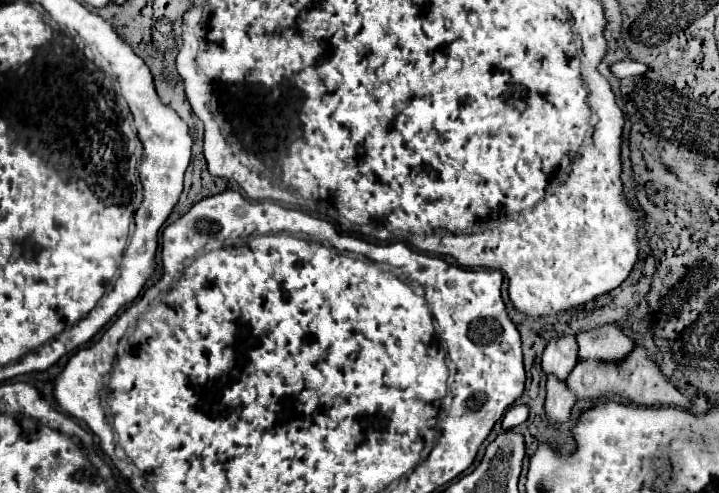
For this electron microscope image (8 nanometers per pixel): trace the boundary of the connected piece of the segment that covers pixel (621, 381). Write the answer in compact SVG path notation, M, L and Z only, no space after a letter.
M634 349L624 361L616 363L598 363L598 361L582 361L576 363L576 367L572 369L570 377L566 379L568 387L572 387L572 393L576 395L578 401L582 399L590 399L596 401L598 397L606 397L606 395L618 395L624 399L630 399L636 405L644 405L644 407L682 407L688 409L690 401L676 391L674 385L670 385L654 367L654 363L646 357L646 351L642 349Z

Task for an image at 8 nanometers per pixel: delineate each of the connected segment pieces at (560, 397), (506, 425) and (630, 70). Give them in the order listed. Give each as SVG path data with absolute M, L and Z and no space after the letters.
M548 377L546 383L546 403L544 411L550 425L564 425L572 419L572 407L576 403L574 395L568 391L566 383L560 383L556 377Z
M514 405L514 407L510 407L506 411L506 415L502 419L502 431L508 431L508 429L518 427L526 419L528 419L528 407L526 405Z
M620 61L620 63L612 63L610 71L614 77L624 79L624 77L632 77L632 75L640 75L644 71L648 71L646 65L642 63L634 63L634 61Z

